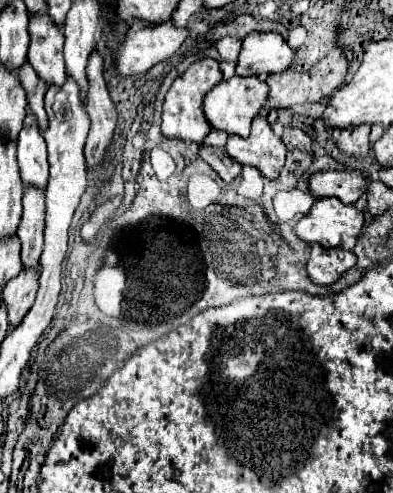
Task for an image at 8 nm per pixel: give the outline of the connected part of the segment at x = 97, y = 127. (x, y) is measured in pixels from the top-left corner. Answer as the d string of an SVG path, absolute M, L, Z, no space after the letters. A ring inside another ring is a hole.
M97 51L91 53L87 61L87 113L91 117L91 129L85 143L85 159L89 167L101 165L103 153L111 143L113 129L117 123L117 109L107 93L107 85L103 81L103 59Z

